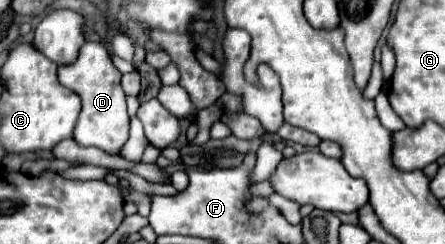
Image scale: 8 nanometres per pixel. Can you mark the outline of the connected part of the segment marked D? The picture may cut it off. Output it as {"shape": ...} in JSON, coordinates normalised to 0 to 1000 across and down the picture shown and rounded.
{"shape":[[[193,168],[180,201],[180,225],[166,258],[157,266],[135,266],[130,275],[130,324],[144,357],[171,373],[184,406],[184,455],[180,455],[180,480],[175,480],[175,504],[166,520],[166,578],[184,602],[220,602],[238,627],[265,627],[270,602],[283,586],[288,570],[288,512],[292,512],[292,480],[283,463],[283,389],[270,357],[270,291],[256,275],[252,258],[252,234],[238,201],[238,184],[229,168]]]}

